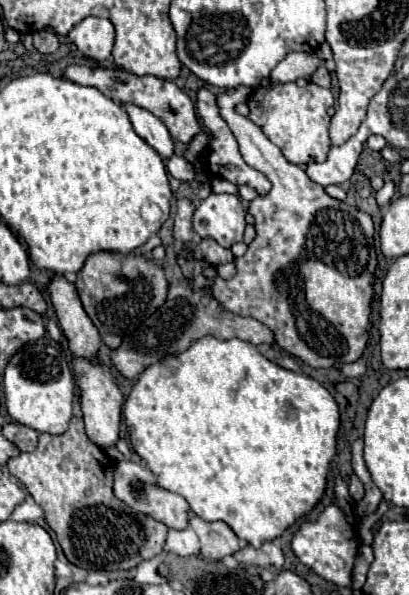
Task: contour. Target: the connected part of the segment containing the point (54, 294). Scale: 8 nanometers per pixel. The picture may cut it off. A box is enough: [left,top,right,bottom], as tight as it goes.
[45,275,101,357]

